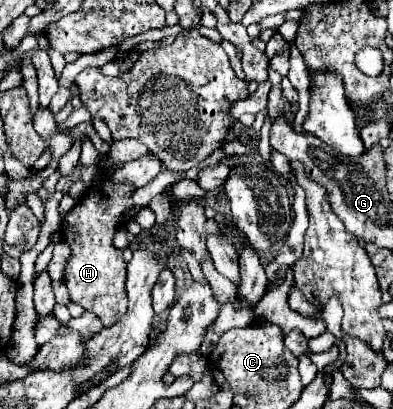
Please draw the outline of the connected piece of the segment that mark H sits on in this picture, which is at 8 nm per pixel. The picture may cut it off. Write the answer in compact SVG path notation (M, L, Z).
M105 167L99 171L93 187L85 191L79 205L75 205L75 209L69 211L61 223L61 235L65 233L65 243L69 243L73 251L73 257L65 267L63 279L69 289L71 301L87 311L93 311L103 321L103 327L111 327L127 311L127 265L121 249L113 245L113 235L115 229L121 225L125 211L133 207L129 199L131 193L133 189L129 189L129 185L111 183L111 167Z

